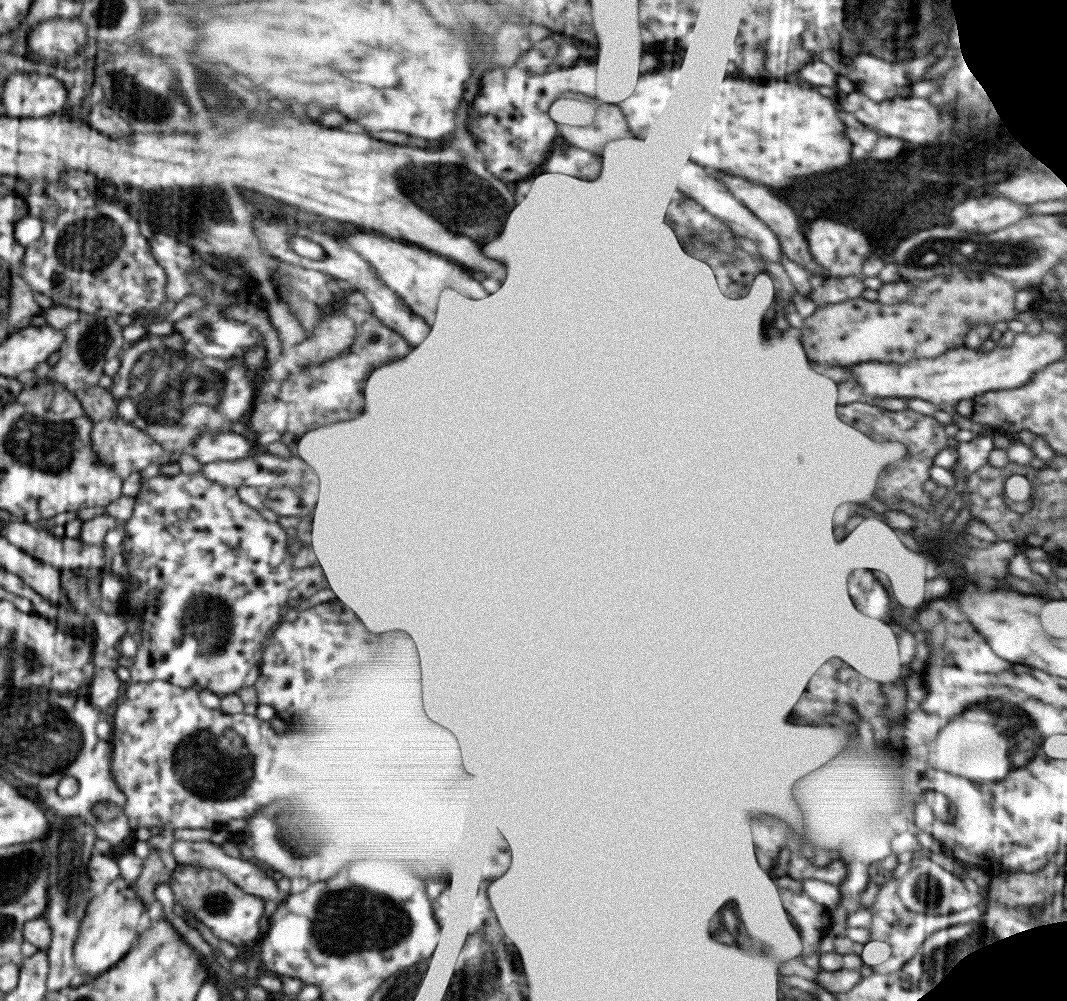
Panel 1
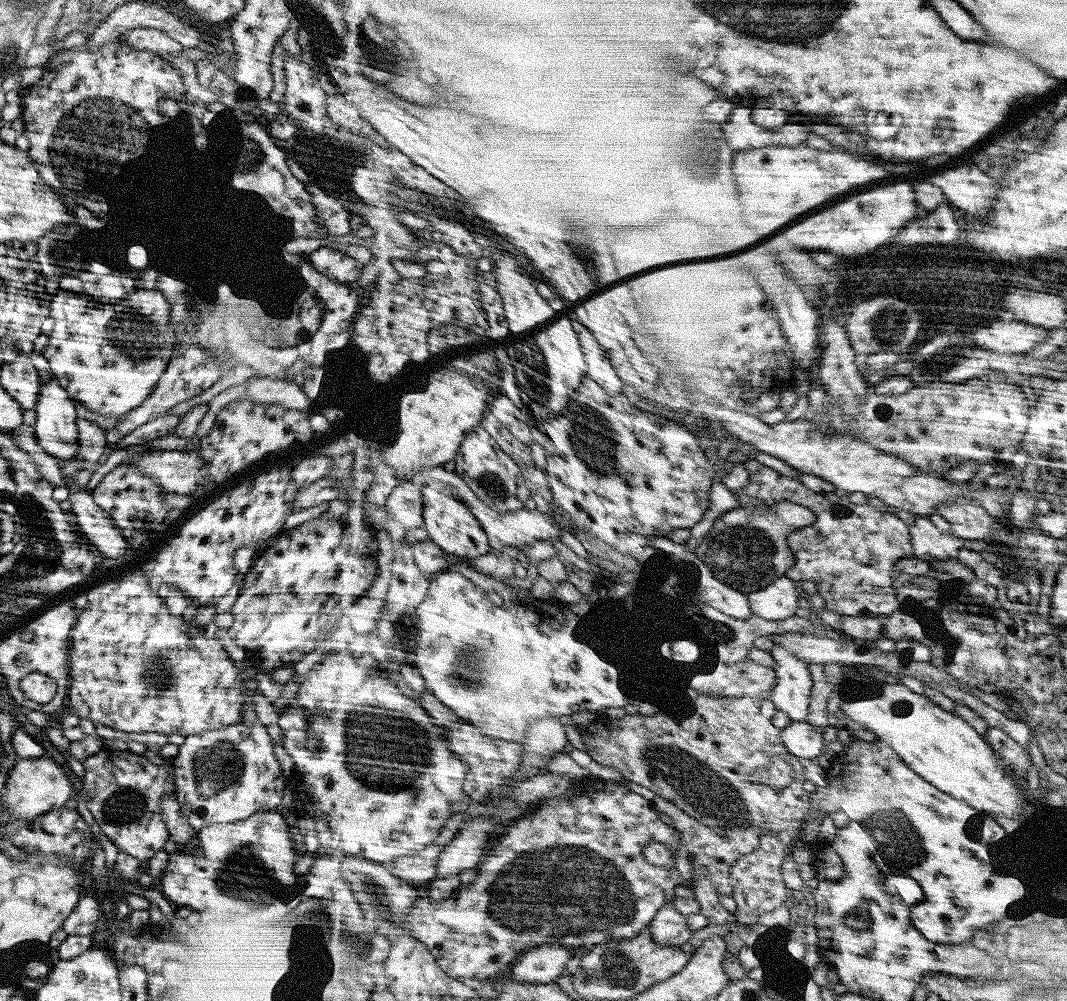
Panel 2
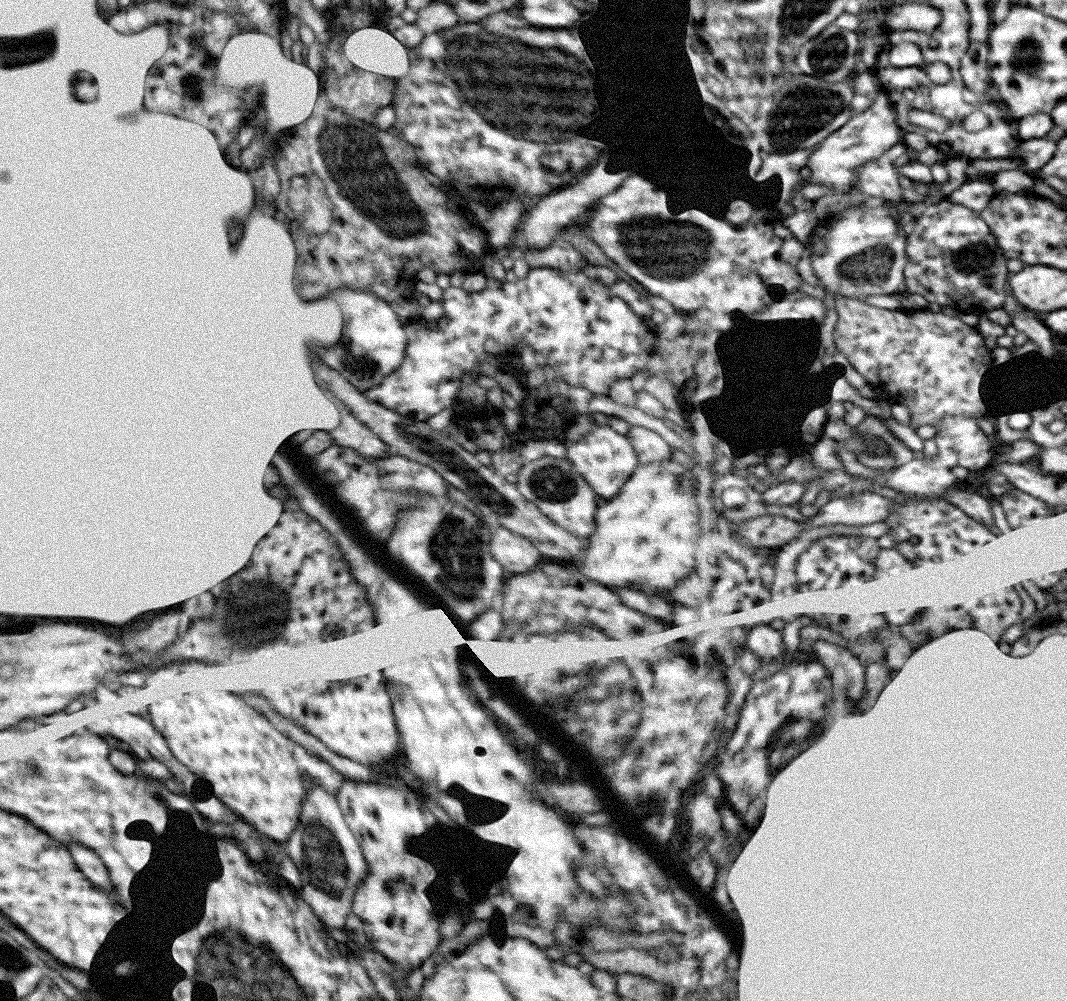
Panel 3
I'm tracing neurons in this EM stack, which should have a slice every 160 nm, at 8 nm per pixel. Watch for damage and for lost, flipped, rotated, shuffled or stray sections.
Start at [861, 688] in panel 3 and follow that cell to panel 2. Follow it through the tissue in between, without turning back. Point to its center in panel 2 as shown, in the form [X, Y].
[264, 391]

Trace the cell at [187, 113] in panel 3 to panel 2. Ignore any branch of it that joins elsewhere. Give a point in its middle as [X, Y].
[976, 875]

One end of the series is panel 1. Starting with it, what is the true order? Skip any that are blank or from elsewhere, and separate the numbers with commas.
1, 2, 3

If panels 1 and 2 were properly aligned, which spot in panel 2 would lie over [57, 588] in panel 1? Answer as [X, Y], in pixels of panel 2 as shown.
[99, 491]

